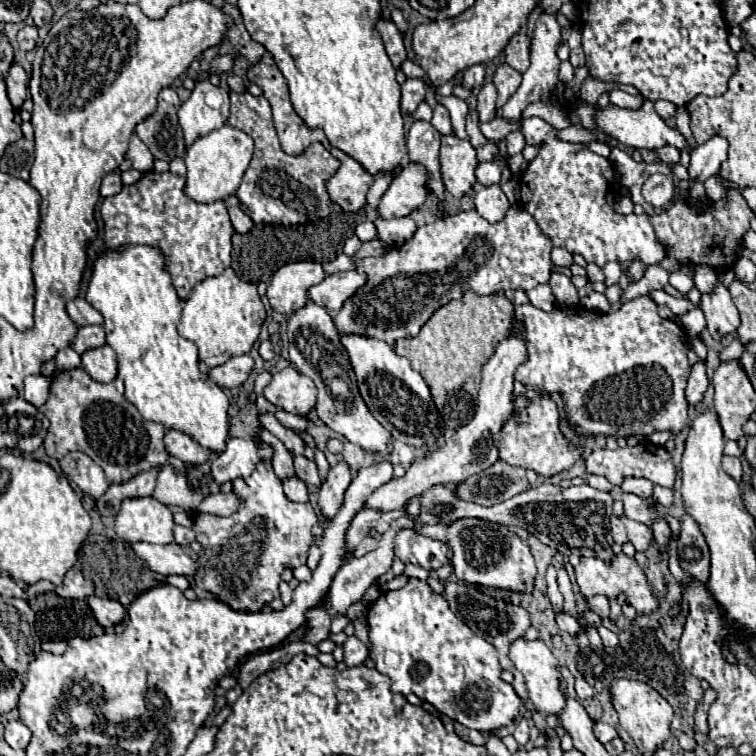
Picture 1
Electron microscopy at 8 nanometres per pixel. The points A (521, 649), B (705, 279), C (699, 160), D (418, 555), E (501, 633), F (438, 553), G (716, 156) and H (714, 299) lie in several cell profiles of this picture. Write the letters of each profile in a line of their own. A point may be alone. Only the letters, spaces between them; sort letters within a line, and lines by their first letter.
A
B
C G
D F
E
H

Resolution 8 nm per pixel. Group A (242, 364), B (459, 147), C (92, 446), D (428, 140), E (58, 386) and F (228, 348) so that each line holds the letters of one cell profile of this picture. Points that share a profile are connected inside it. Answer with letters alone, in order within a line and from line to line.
A
B
C E
D
F

